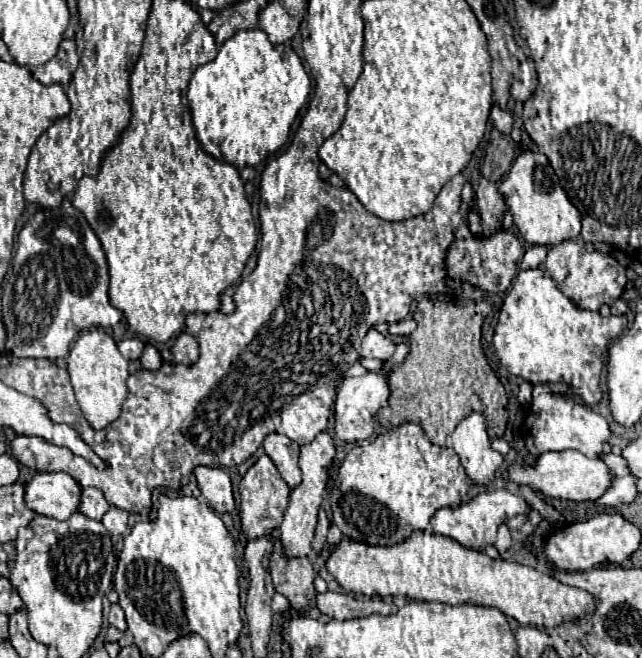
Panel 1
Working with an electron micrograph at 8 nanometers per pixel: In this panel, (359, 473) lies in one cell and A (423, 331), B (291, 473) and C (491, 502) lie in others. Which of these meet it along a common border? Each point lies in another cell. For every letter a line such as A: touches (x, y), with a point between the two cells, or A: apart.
A: touches (423, 432)
B: apart
C: touches (440, 508)

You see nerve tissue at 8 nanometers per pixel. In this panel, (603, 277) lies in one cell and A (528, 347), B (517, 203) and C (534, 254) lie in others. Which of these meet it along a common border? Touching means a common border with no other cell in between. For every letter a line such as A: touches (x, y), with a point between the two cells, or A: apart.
A: touches (565, 294)
B: touches (560, 242)
C: touches (545, 257)

